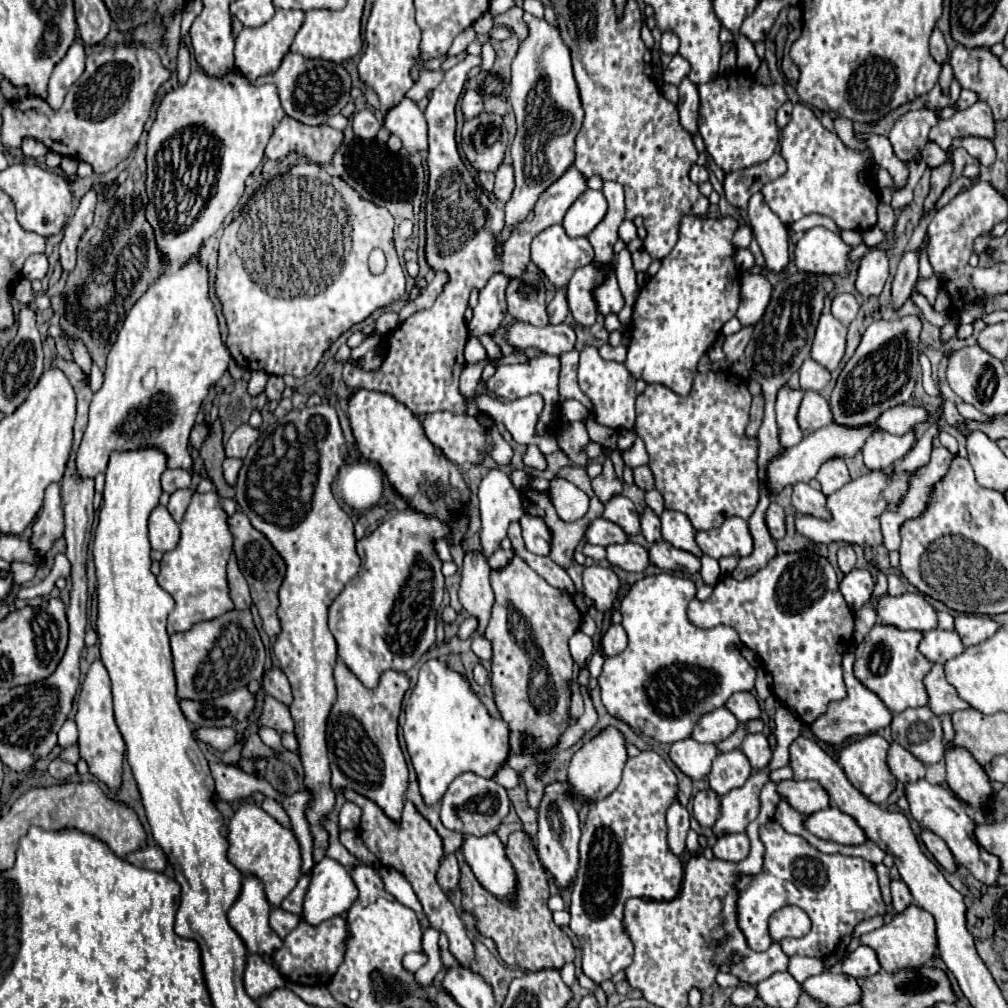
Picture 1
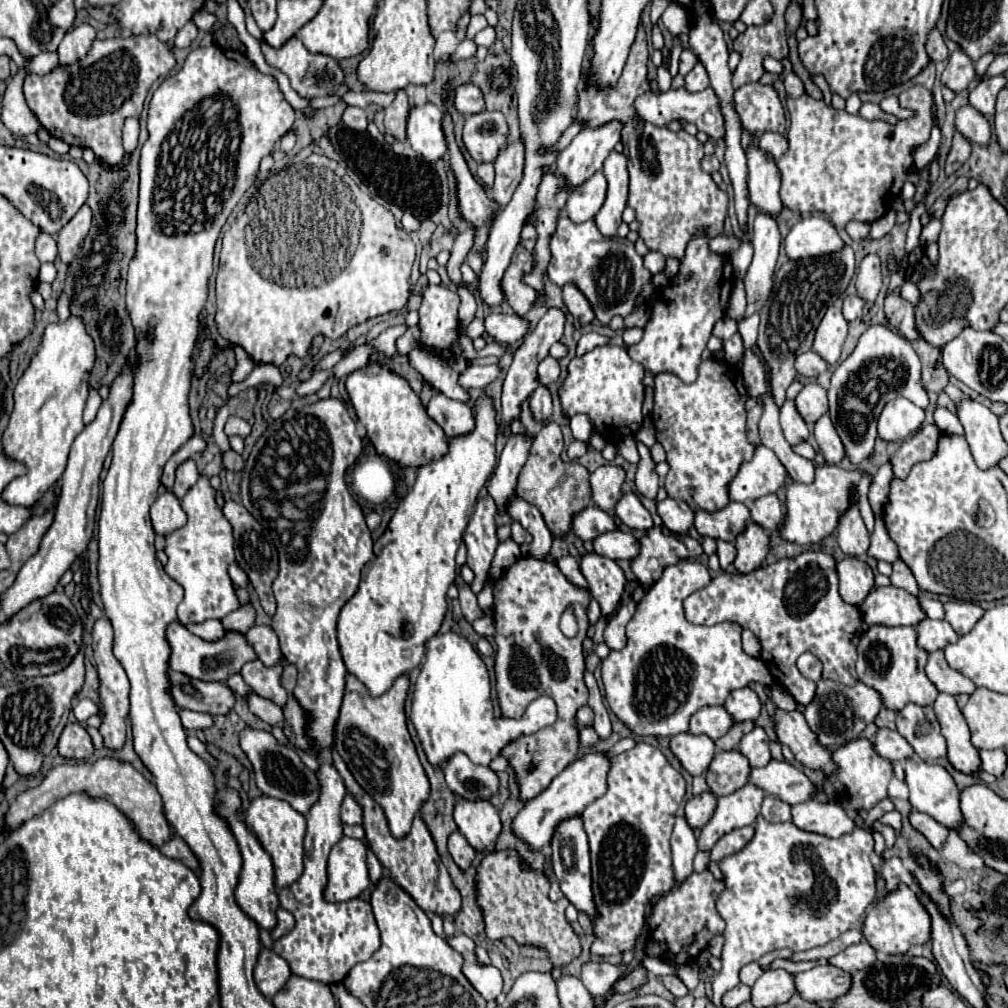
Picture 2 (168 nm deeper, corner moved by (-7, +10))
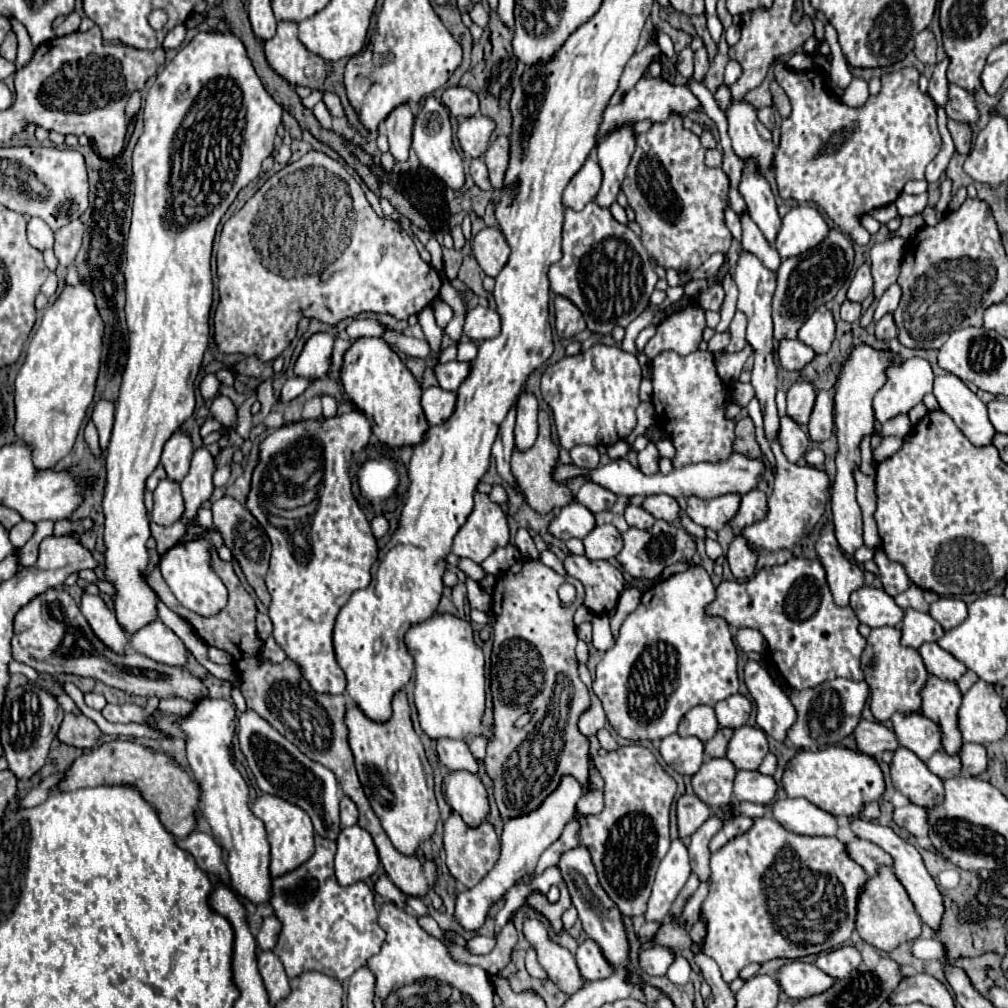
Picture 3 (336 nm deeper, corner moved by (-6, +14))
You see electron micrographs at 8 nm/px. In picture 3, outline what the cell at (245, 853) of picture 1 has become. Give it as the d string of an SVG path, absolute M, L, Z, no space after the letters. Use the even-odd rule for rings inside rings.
M263 794L251 806L251 810L257 818L261 818L265 822L265 828L267 828L267 838L271 844L271 864L269 864L271 878L283 876L285 872L295 870L295 866L301 866L303 862L307 862L307 858L311 858L311 854L315 852L315 846L313 846L315 832L313 832L311 818L305 810L301 810L299 806L295 806L283 798L271 796L271 794Z

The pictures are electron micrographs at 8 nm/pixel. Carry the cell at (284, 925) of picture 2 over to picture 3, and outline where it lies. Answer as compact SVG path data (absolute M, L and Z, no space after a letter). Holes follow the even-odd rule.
M275 916L265 918L263 928L257 934L257 944L261 950L273 950L277 944L277 936L279 936L279 920Z

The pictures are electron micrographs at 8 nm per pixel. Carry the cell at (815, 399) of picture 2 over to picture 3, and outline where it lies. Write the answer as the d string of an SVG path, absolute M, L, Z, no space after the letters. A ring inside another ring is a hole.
M795 382L787 390L787 416L793 418L799 426L807 424L811 416L811 406L815 404L815 388L809 382Z

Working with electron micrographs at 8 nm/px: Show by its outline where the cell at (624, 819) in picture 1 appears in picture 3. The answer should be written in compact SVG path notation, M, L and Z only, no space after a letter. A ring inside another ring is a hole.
M625 746L605 756L595 758L595 766L603 778L603 800L605 808L597 816L583 818L581 822L581 844L589 850L591 860L597 868L597 876L609 898L619 906L625 916L641 916L647 910L647 900L653 888L655 872L659 862L669 850L669 808L675 798L675 780L659 766L657 758L645 746Z

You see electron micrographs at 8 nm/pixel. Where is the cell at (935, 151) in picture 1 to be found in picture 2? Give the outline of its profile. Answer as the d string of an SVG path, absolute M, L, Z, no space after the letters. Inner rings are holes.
M962 106L956 112L956 132L960 132L968 142L974 142L984 148L988 146L992 136L992 128L988 120L972 106Z

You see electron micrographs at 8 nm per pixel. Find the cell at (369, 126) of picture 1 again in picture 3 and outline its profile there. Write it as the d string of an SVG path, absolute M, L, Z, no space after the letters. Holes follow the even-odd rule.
M325 90L325 92L323 92L323 102L325 102L325 106L327 106L327 110L329 110L331 116L339 116L339 118L345 116L343 106L341 106L341 102L339 102L339 98L337 98L335 92Z

